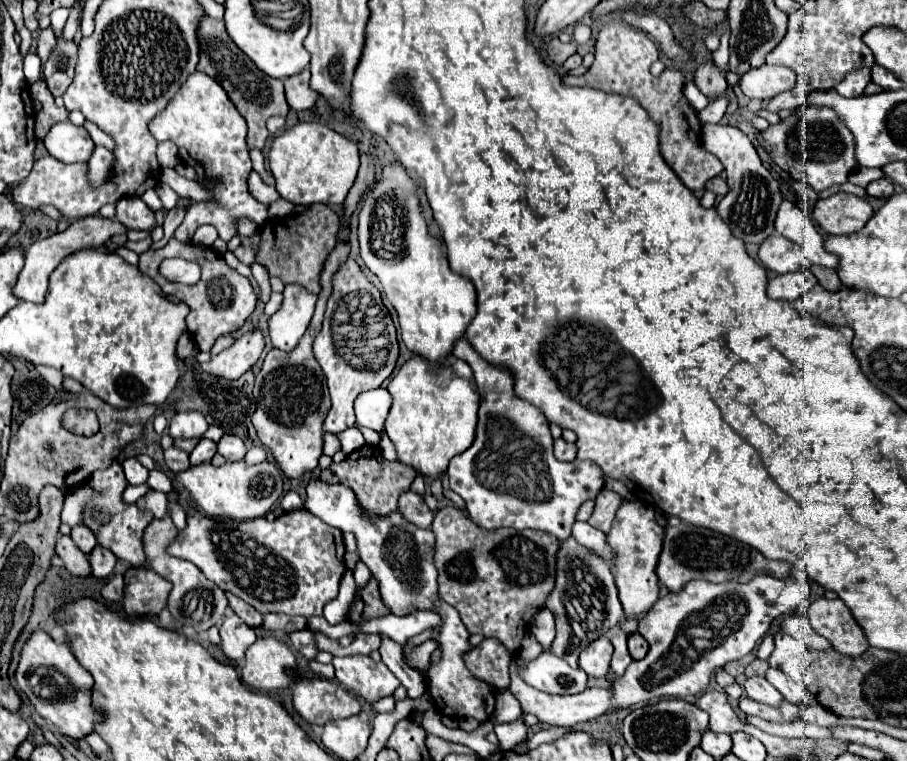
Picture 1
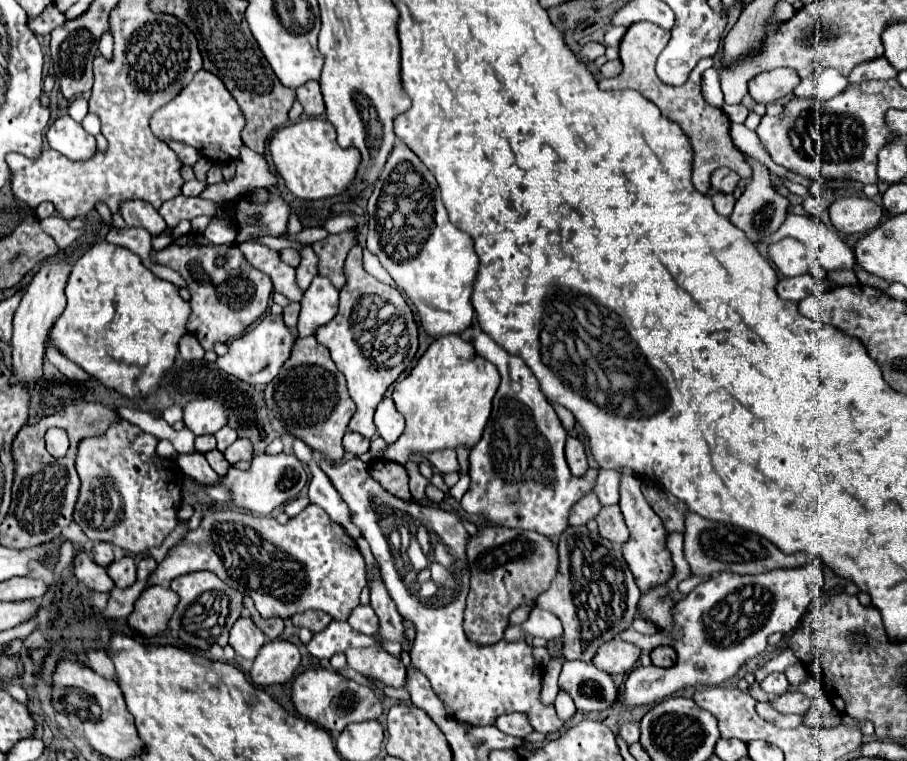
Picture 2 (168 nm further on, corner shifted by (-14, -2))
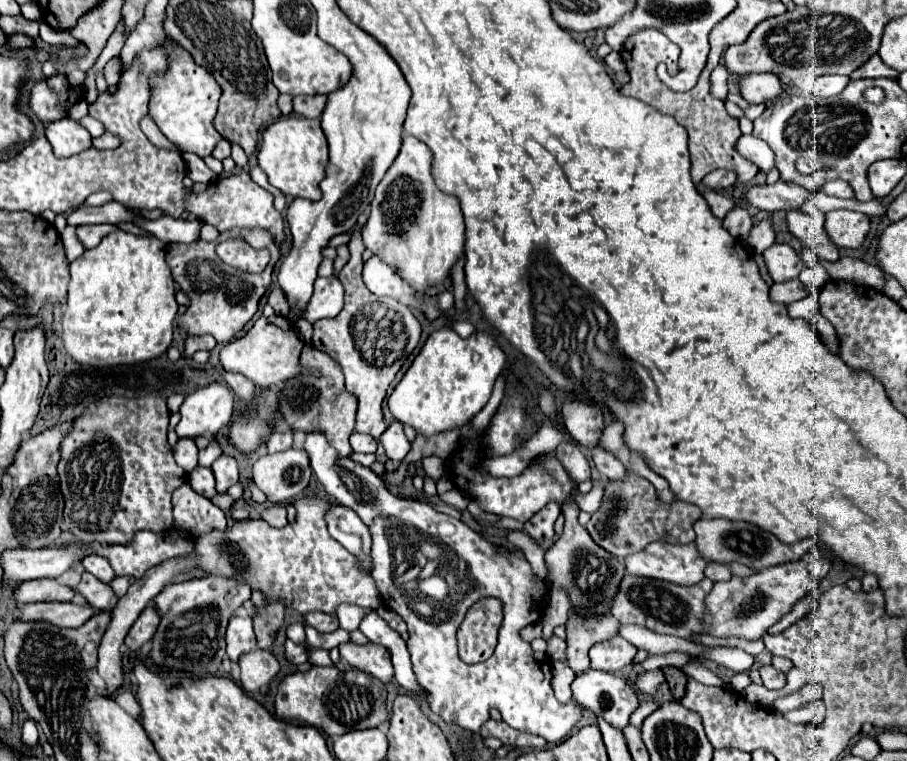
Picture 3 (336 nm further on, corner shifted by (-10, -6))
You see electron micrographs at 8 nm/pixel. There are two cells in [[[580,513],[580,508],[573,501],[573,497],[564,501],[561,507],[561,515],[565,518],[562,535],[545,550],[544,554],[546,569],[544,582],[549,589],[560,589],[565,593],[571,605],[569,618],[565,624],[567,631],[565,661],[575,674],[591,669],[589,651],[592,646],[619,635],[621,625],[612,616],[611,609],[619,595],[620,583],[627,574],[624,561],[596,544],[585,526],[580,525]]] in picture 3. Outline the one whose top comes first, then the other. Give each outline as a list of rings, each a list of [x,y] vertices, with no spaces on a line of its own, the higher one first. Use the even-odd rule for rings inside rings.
[[[573,497],[564,501],[561,507],[561,515],[565,518],[562,535],[545,550],[544,554],[546,569],[544,582],[549,589],[560,589],[565,593],[574,616],[583,619],[605,617],[611,614],[612,605],[615,605],[620,583],[624,581],[627,570],[624,561],[594,542],[585,526],[580,525],[580,513],[580,508],[573,501]]]
[[[573,611],[569,612],[565,625],[567,631],[565,661],[575,674],[591,669],[589,651],[592,646],[617,637],[621,627],[620,622],[617,622],[612,613],[605,617],[583,619],[574,616]]]

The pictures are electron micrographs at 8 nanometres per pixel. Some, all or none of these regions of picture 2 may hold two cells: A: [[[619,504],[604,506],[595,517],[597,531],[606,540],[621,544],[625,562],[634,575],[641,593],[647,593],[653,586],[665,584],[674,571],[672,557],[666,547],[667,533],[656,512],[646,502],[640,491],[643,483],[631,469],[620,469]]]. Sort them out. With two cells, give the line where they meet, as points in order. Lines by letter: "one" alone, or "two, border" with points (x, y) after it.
A: two, border (619, 504), (619, 510), (629, 531), (629, 538), (622, 545)

